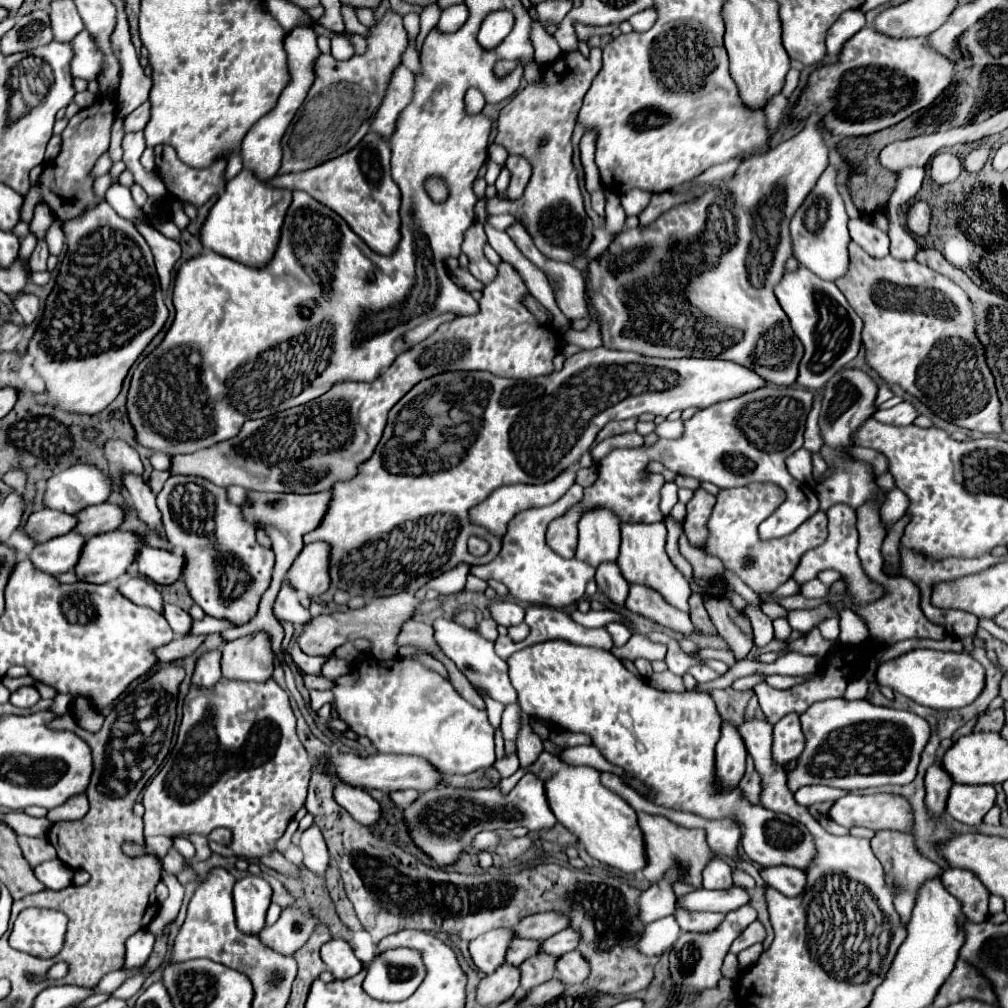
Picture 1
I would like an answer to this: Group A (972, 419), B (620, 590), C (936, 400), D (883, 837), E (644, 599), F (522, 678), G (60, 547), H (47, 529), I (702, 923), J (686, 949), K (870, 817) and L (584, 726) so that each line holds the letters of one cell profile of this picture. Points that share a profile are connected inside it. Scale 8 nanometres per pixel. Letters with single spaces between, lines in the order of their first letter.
A C
B
D
E
F L
G
H
I
J
K

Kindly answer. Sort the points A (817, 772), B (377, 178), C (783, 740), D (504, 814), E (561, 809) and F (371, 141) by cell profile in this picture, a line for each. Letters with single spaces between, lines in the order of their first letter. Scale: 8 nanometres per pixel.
A
B F
C
D
E

